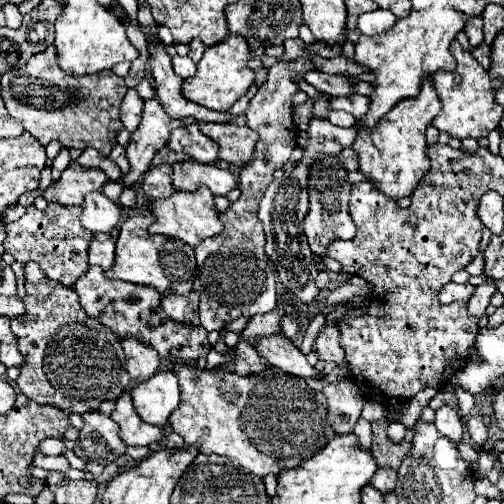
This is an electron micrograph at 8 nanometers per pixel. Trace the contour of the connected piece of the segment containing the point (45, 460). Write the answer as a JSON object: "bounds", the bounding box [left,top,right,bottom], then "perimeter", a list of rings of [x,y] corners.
{"bounds":[34,453,70,473],"perimeter":[[[36,453],[34,457],[34,465],[36,467],[42,467],[42,469],[54,469],[54,471],[60,471],[60,473],[66,473],[70,471],[70,463],[66,457],[62,455],[56,455],[56,457],[48,457],[48,455],[42,455],[42,453]]]}

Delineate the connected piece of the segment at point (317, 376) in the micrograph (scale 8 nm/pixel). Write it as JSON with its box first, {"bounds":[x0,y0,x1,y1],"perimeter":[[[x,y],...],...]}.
{"bounds":[256,337,324,381],"perimeter":[[[266,337],[266,339],[258,339],[256,341],[256,349],[260,349],[260,355],[268,359],[268,363],[272,363],[274,367],[302,377],[302,379],[314,379],[314,381],[322,381],[324,373],[320,373],[316,367],[312,367],[306,361],[306,355],[294,347],[286,337]]]}

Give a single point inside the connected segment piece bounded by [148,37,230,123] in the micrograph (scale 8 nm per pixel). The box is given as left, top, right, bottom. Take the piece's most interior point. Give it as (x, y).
(168, 85)

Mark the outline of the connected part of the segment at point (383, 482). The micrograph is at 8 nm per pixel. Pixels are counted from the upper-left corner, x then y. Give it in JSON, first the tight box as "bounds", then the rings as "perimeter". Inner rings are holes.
{"bounds":[370,469,396,495],"perimeter":[[[378,469],[370,481],[382,495],[388,495],[394,491],[396,485],[396,471],[394,469]]]}

